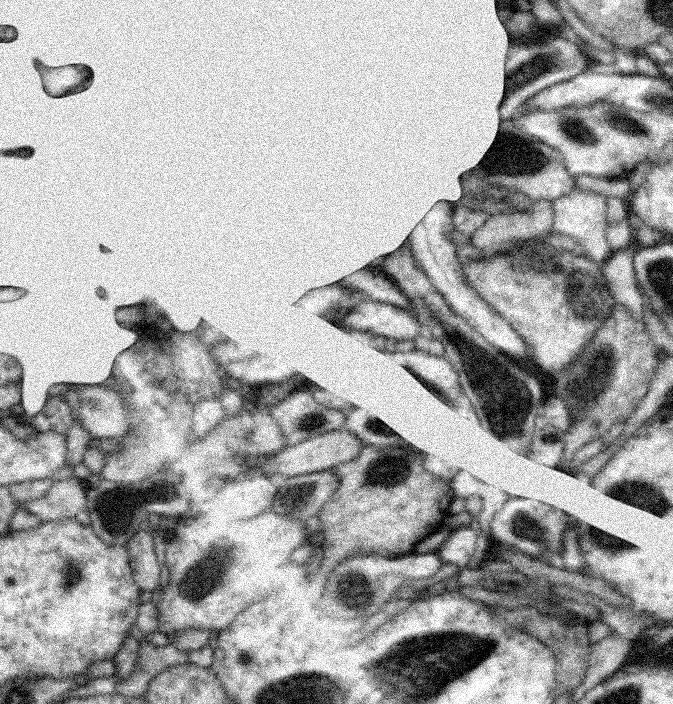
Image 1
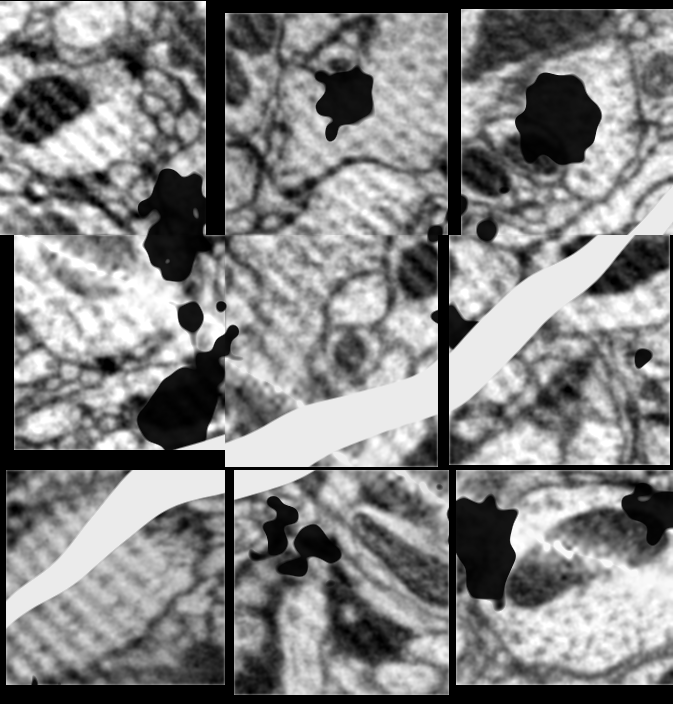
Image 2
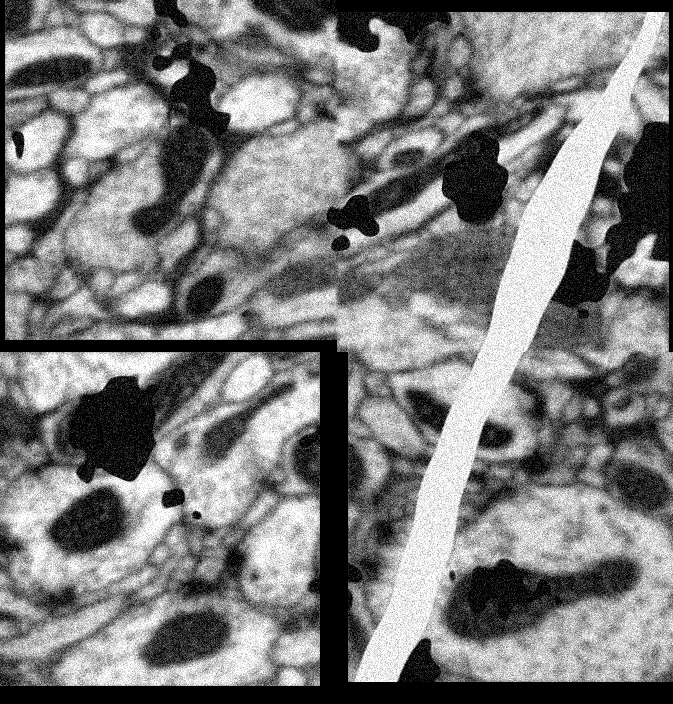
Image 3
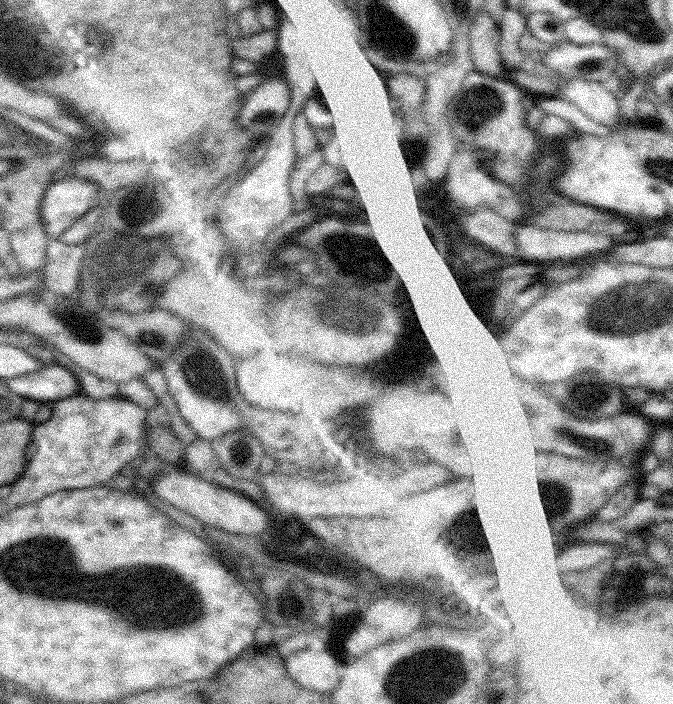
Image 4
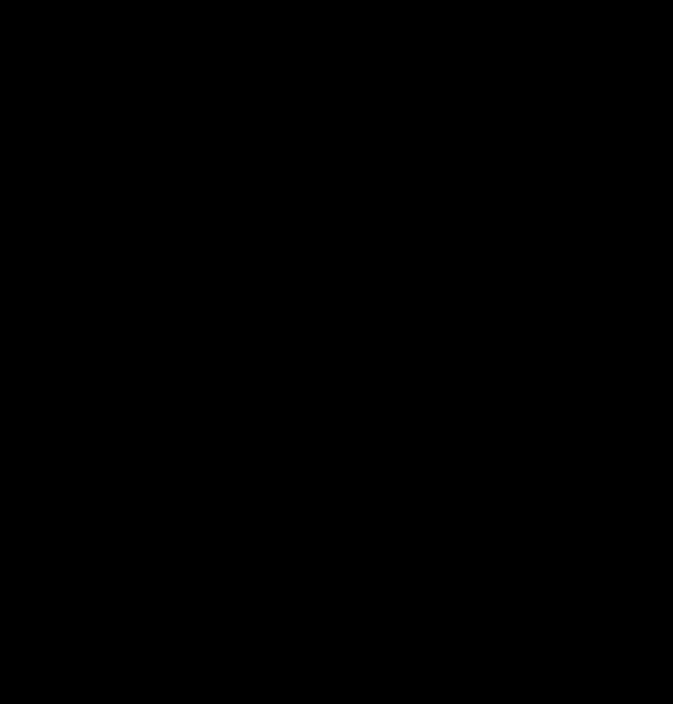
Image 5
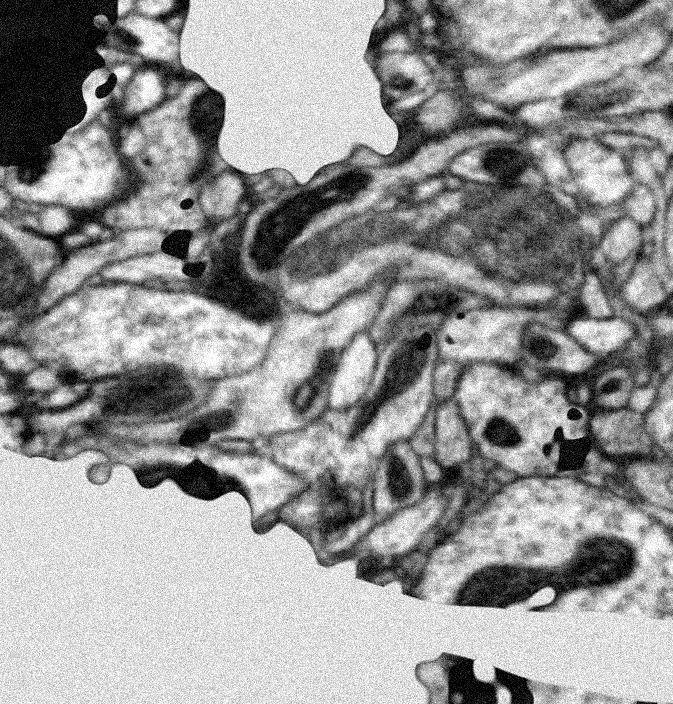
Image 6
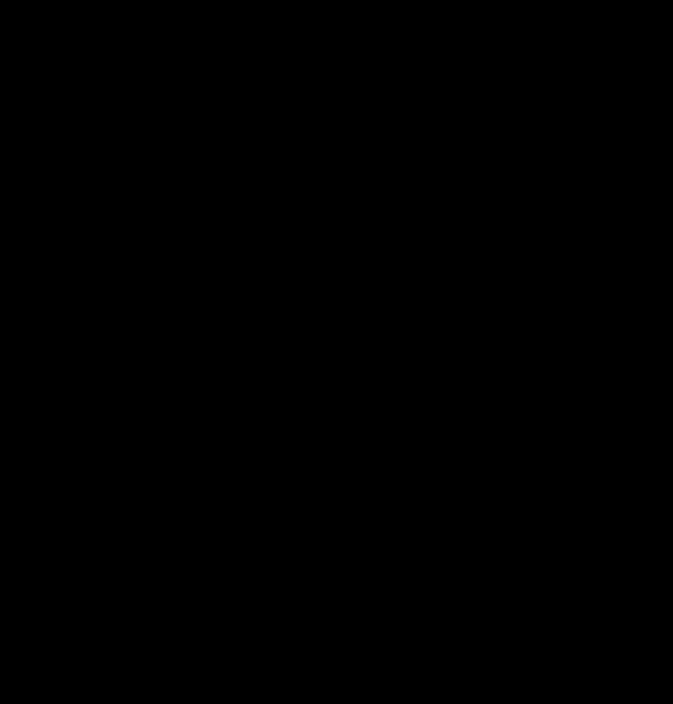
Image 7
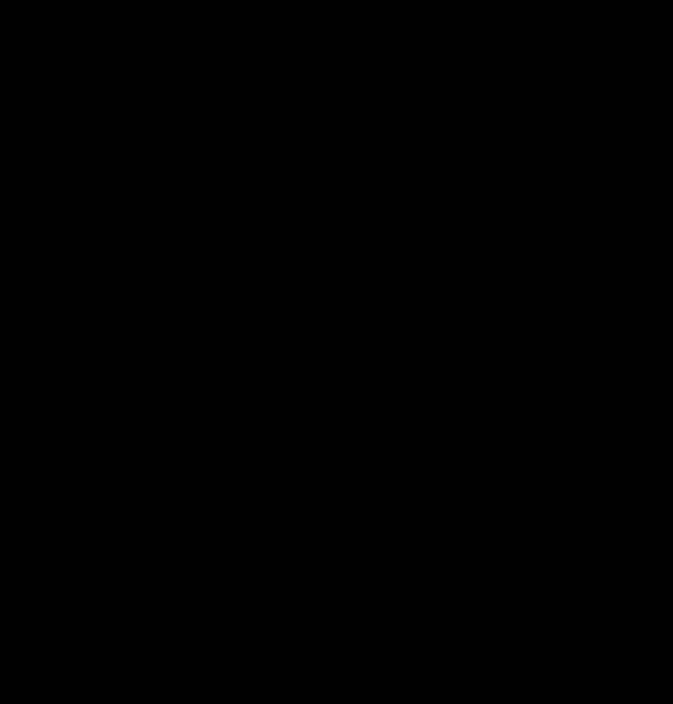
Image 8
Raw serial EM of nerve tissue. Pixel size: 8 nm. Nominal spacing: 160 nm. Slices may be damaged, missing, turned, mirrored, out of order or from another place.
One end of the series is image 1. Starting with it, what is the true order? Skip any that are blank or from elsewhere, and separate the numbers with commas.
1, 3, 6, 4, 2

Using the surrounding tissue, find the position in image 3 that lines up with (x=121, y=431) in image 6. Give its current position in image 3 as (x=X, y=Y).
(x=74, y=461)

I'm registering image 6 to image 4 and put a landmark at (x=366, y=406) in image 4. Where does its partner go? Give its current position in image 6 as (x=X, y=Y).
(x=305, y=362)

